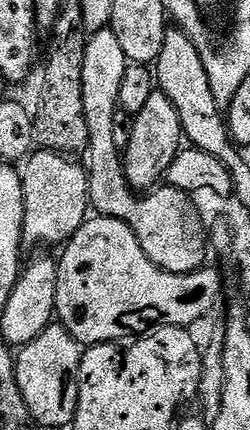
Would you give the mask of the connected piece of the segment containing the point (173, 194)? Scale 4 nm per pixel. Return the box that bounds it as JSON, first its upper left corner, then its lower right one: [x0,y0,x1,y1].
[82,27,210,273]

